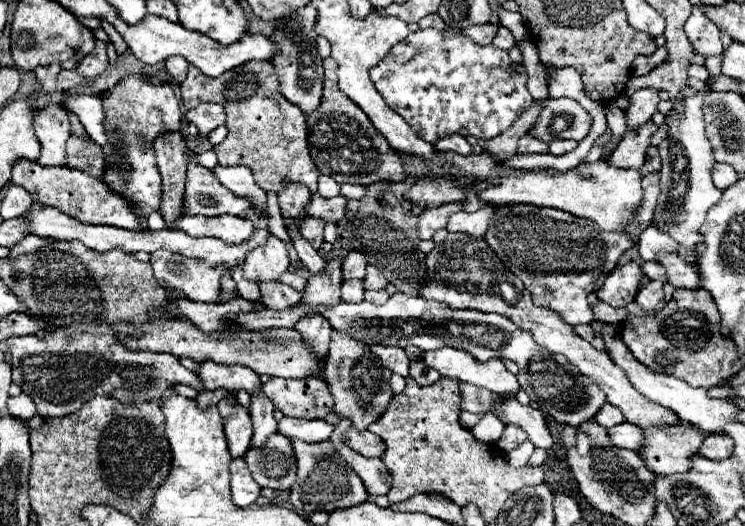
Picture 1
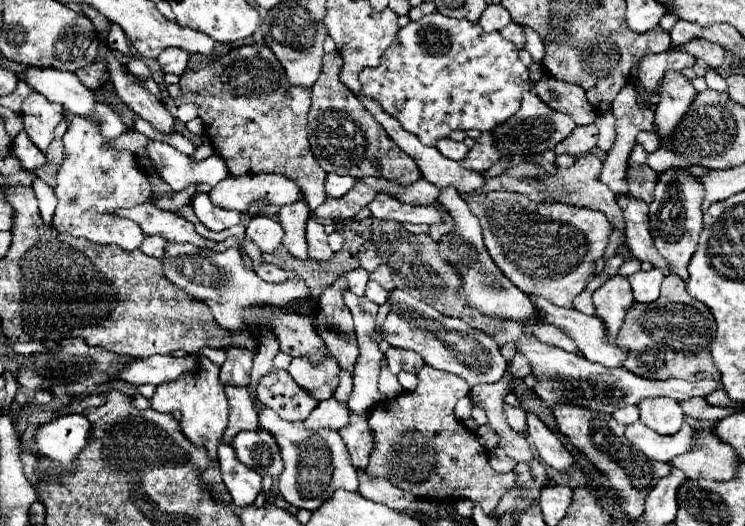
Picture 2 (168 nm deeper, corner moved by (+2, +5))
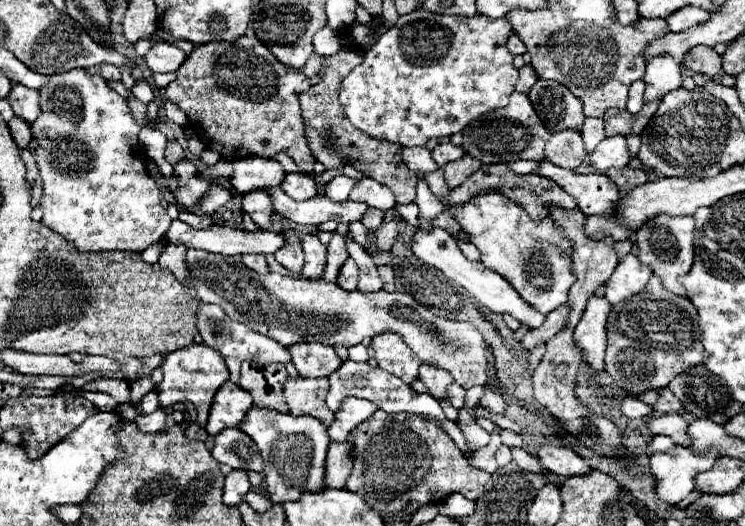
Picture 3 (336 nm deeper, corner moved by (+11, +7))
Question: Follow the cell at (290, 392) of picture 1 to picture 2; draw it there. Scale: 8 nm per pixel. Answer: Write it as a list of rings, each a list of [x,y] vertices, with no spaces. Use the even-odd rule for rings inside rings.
[[[269,370],[257,384],[257,398],[263,406],[275,410],[281,418],[297,422],[305,420],[317,406],[313,396],[299,390],[287,370]]]

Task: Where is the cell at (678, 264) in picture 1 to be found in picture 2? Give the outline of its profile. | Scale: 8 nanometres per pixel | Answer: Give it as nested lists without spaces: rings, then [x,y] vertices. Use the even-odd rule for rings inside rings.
[[[631,194],[617,196],[617,204],[621,206],[625,216],[625,224],[627,224],[625,244],[629,246],[633,256],[637,260],[649,260],[655,268],[661,268],[665,270],[665,274],[671,274],[669,266],[665,266],[665,260],[657,254],[657,248],[649,234],[649,216],[647,216],[649,206],[643,200],[633,198]]]

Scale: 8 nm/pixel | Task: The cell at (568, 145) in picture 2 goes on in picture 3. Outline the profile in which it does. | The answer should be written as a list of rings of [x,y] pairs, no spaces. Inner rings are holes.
[[[570,130],[554,132],[546,144],[546,160],[550,160],[560,168],[572,170],[580,166],[584,158],[586,158],[586,150],[580,132],[570,132]]]

